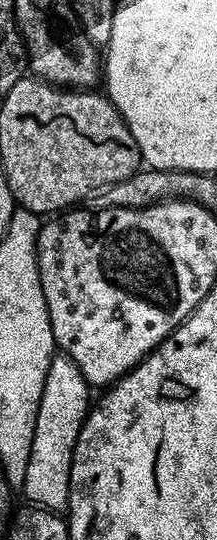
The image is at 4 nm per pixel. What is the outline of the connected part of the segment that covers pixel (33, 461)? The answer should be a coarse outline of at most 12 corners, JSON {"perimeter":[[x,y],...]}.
{"perimeter":[[64,353],[43,381],[23,492],[64,512],[91,388]]}

